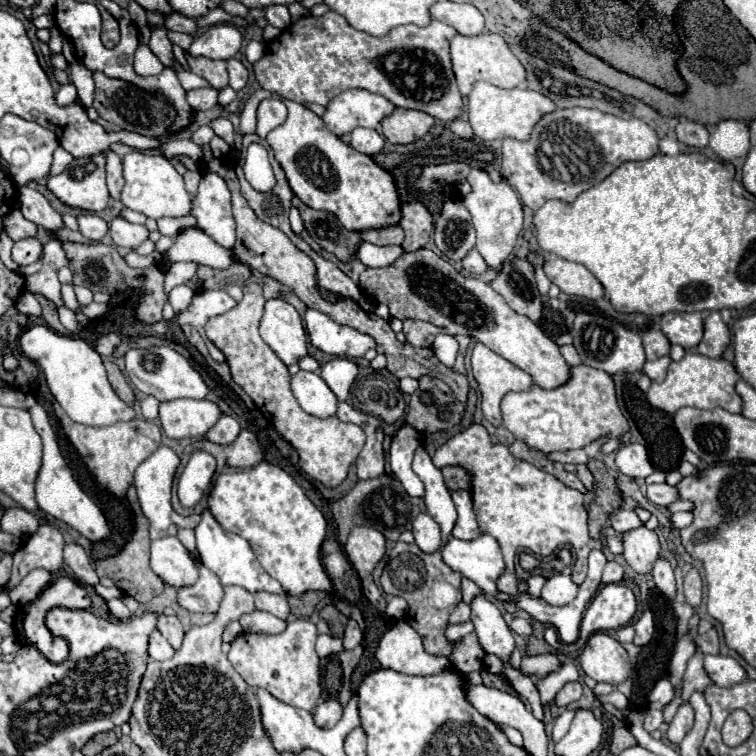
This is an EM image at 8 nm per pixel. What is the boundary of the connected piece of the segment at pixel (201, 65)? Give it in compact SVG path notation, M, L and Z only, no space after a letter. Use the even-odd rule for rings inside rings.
M188 52L186 54L186 62L190 66L190 70L198 76L202 76L204 80L210 82L212 88L224 88L228 86L228 72L226 72L226 62L224 60L210 60L210 58L204 58L204 56L190 56Z

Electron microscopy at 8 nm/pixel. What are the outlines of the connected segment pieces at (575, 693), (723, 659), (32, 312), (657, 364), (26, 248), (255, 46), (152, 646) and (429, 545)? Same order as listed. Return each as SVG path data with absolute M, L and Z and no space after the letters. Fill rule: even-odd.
M578 682L566 684L555 696L555 703L558 707L566 707L566 704L578 700L582 694L582 686Z
M708 654L704 658L704 670L716 686L724 686L724 688L740 684L740 682L746 680L744 668L732 656L720 656L720 654L712 656L712 654Z
M22 292L20 298L16 300L16 308L26 316L40 316L42 314L42 308L32 292Z
M662 356L660 360L652 360L652 362L646 362L642 372L646 372L650 376L650 380L664 380L664 372L670 364L670 356Z
M24 238L14 242L12 248L12 260L16 264L34 264L42 256L42 244L38 238Z
M248 42L246 50L244 50L244 56L248 58L250 64L254 64L254 62L258 62L264 56L264 50L266 50L264 42Z
M154 630L150 634L150 642L148 642L148 656L152 660L168 660L174 656L174 648L168 644L168 640L158 632Z
M426 512L416 516L416 520L412 522L412 532L422 552L436 552L442 544L440 526Z

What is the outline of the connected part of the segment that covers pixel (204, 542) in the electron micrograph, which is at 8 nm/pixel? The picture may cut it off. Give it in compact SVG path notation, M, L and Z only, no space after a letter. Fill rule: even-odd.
M204 510L200 514L200 522L198 526L194 528L196 532L196 548L198 548L198 554L200 554L200 562L210 568L224 586L228 584L236 584L236 586L242 586L246 588L248 592L276 592L276 594L284 594L282 586L260 566L260 562L256 560L250 544L240 538L238 534L230 534L230 532L224 532L220 528L220 524L216 522L216 518L210 514L210 510Z

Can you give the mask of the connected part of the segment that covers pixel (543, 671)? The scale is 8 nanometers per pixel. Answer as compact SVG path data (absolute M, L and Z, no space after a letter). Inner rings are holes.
M540 654L540 656L524 656L520 670L526 670L526 674L546 676L550 672L556 672L560 668L560 660L554 654Z

